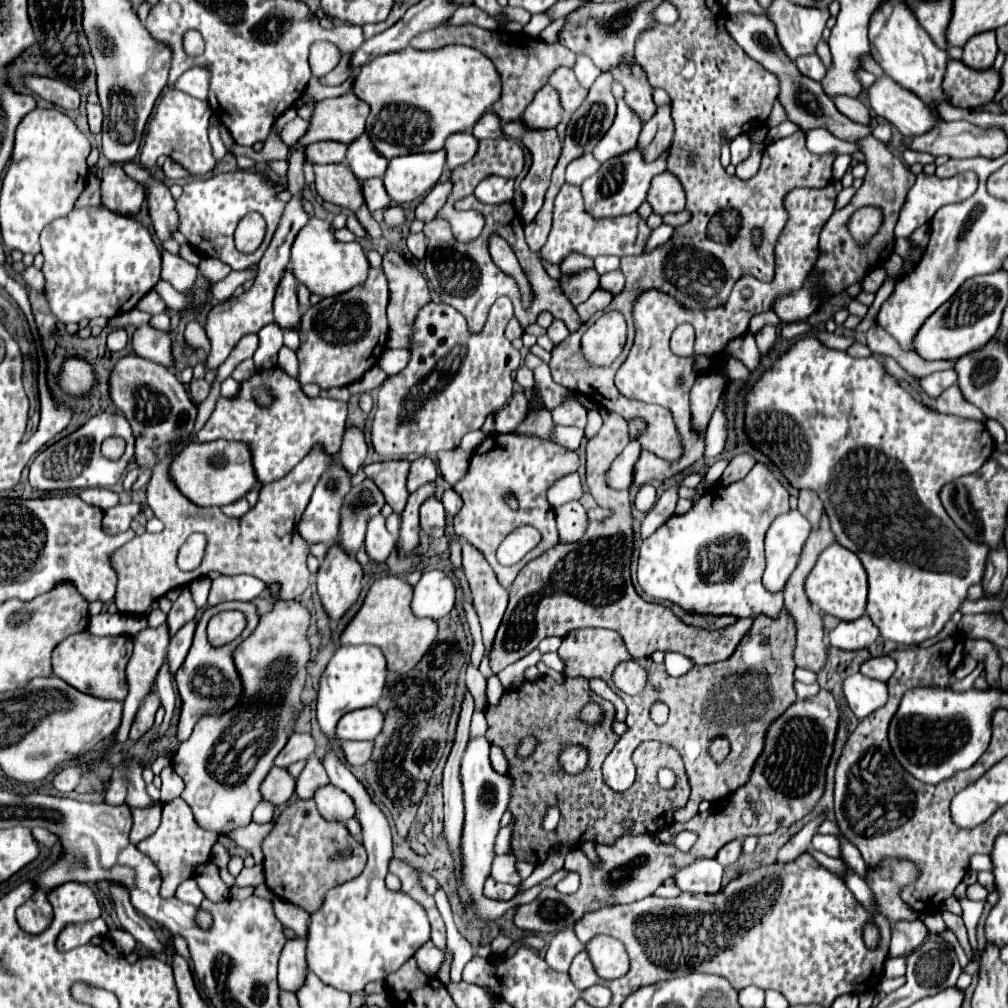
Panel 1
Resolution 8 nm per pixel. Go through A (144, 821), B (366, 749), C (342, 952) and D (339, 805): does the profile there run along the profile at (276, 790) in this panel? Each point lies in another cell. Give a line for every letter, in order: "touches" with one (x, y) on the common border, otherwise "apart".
A: apart
B: apart
C: apart
D: apart

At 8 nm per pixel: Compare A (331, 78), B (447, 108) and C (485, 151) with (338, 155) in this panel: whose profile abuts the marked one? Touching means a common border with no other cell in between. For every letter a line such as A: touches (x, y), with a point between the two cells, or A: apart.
A: apart
B: apart
C: apart

